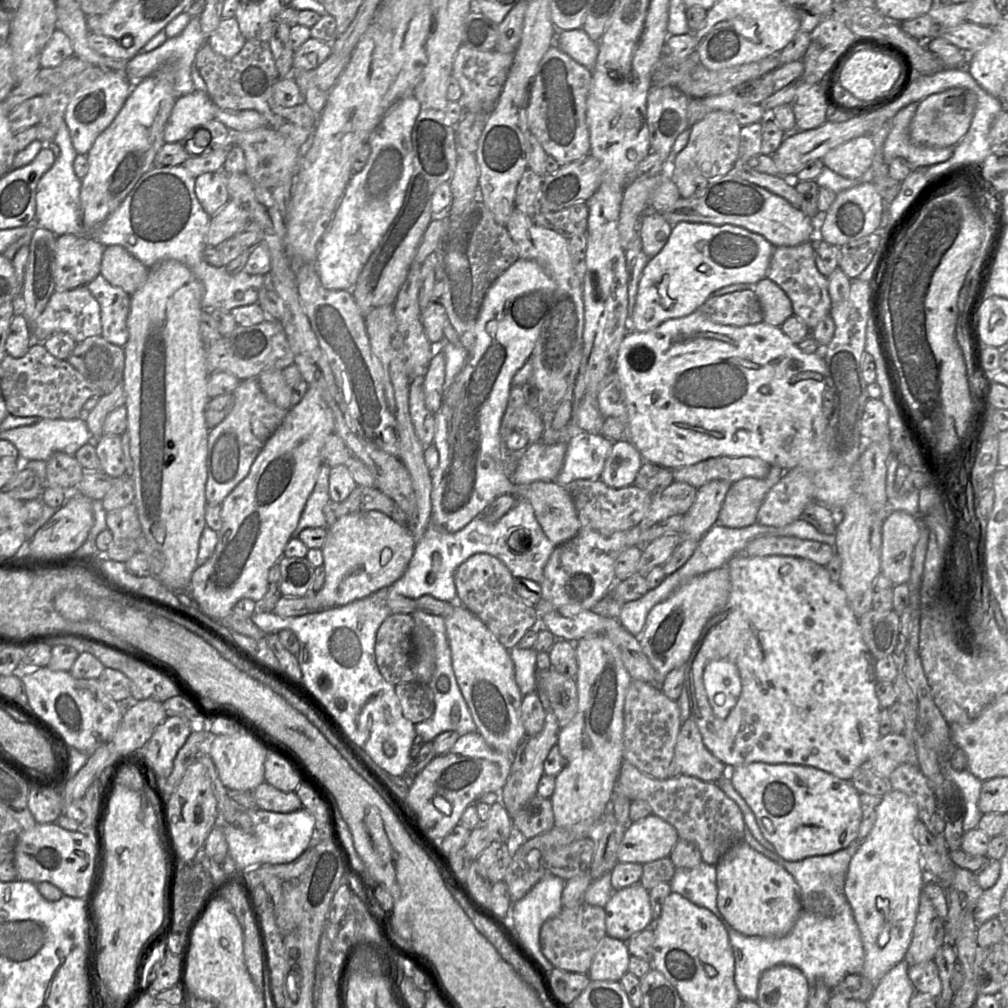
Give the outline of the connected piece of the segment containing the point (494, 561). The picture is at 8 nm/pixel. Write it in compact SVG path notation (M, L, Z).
M485 553L471 556L455 571L454 581L457 601L476 615L508 650L518 646L520 640L530 628L539 625L539 615L536 607L526 603L516 592L513 575L498 558Z

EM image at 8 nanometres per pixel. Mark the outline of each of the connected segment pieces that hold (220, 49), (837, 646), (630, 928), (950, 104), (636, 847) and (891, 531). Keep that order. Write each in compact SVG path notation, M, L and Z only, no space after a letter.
M235 17L221 19L217 28L208 39L211 48L218 54L232 58L246 42Z
M734 555L728 562L730 593L721 610L704 626L691 656L691 711L707 749L728 768L753 762L767 764L796 764L811 766L840 779L851 780L862 765L868 765L877 742L881 706L875 691L874 658L864 643L858 618L850 608L846 595L838 583L831 580L825 566L794 556Z
M641 883L614 891L604 909L606 934L625 942L654 923L649 891Z
M954 87L931 94L919 102L909 126L909 137L914 144L928 147L955 146L967 133L977 104L974 91Z
M656 815L631 822L618 848L618 862L647 864L671 854L679 840L677 830Z
M890 511L882 525L881 573L894 585L907 583L919 538L917 518L905 511Z

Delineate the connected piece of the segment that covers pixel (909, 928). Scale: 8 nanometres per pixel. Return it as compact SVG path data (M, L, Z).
M898 790L888 791L882 796L873 828L852 857L846 876L845 894L853 910L865 953L861 975L875 987L879 980L905 957L912 939L920 896L927 881L920 845L915 834L918 820L919 811L913 798Z

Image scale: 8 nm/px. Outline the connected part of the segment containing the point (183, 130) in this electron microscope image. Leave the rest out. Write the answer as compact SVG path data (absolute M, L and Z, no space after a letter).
M195 89L178 97L164 129L166 143L181 142L195 127L215 119L215 104L207 93Z

